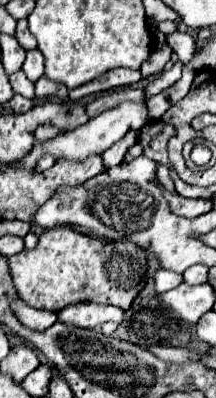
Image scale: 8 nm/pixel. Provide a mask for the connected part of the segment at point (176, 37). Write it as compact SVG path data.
M175 30L173 34L167 34L165 36L165 42L171 46L171 50L179 56L179 60L185 64L187 60L191 60L191 56L195 54L197 46L195 46L195 40L189 36L189 34L183 34L179 30Z

